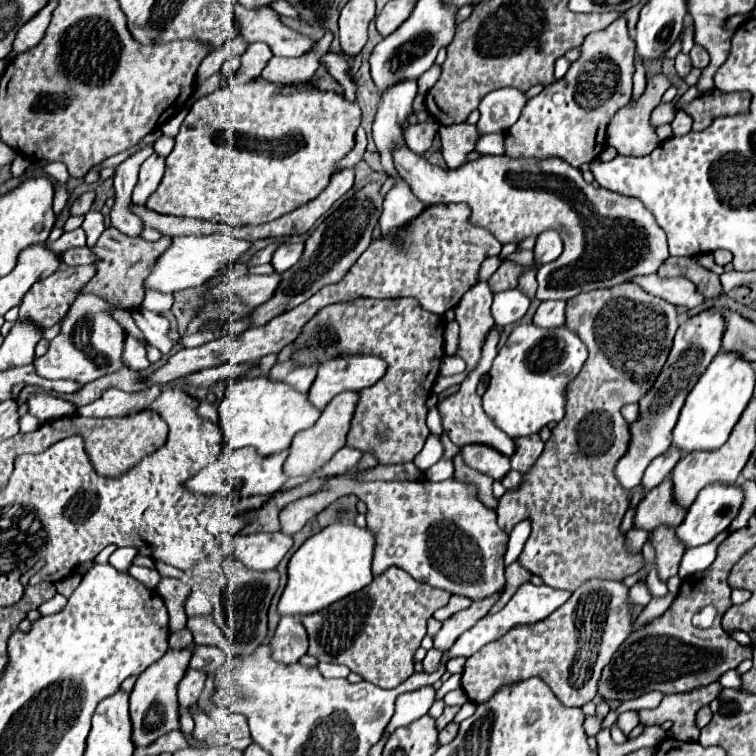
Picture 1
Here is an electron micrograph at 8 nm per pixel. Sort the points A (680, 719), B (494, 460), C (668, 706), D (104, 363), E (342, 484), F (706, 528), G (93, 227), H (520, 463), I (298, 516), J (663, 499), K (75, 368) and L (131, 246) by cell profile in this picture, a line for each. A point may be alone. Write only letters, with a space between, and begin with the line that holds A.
A C
B
D K
E I
F
G
H
J
L

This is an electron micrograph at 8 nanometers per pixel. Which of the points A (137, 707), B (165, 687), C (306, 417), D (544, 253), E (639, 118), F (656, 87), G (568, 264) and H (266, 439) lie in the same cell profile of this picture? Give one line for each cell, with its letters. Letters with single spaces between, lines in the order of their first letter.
A B
C H
D
E F
G

